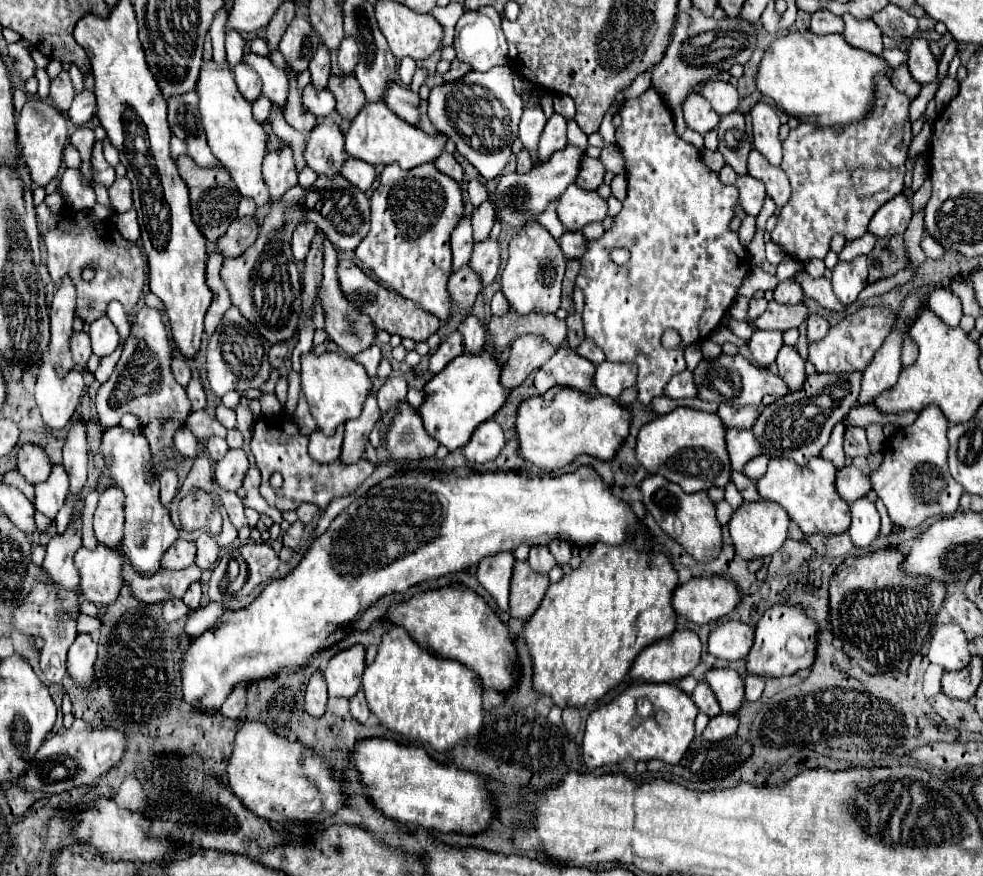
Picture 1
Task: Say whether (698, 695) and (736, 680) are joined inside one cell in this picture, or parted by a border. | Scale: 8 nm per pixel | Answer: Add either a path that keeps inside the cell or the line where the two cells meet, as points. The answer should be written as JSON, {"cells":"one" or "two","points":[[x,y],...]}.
{"cells":"two","points":[[703,680],[706,680],[712,691],[714,691],[722,713]]}

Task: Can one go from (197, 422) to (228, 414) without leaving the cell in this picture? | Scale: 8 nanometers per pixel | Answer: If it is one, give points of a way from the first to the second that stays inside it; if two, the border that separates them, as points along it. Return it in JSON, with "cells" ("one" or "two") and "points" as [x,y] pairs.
{"cells":"two","points":[[214,416],[227,430]]}

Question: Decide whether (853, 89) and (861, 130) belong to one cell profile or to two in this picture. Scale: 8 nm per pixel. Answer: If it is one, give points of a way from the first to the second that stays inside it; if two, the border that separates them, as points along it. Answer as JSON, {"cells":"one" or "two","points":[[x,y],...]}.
{"cells":"two","points":[[820,125],[823,128],[849,125],[866,118],[867,114],[873,109],[877,74],[883,72],[884,75],[889,76]]}

